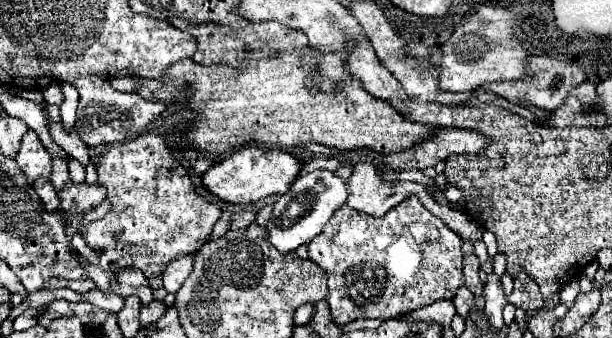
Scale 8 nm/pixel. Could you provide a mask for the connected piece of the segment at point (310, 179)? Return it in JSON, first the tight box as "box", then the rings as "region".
{"box":[268,169,348,253],"region":[[[314,169],[302,177],[298,177],[288,193],[280,195],[280,199],[274,205],[274,215],[272,221],[268,223],[268,241],[280,251],[280,253],[290,253],[298,245],[310,243],[320,229],[326,225],[328,217],[344,205],[348,199],[348,183],[338,177],[334,171],[328,169]]]}

